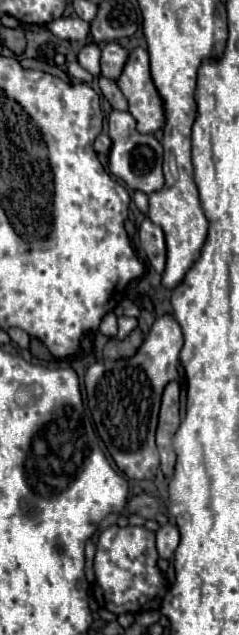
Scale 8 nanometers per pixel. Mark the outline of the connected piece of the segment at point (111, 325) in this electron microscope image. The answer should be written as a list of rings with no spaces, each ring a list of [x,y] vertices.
[[[109,312],[103,320],[101,320],[101,334],[105,334],[105,336],[109,336],[109,338],[113,338],[115,334],[117,334],[117,316],[113,314],[113,312]]]

